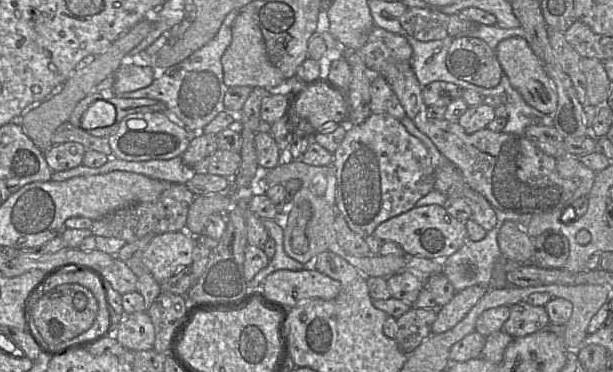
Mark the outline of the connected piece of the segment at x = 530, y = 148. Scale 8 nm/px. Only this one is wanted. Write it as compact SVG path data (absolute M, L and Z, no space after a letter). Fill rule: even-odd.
M412 69L399 71L395 79L386 81L416 127L455 165L469 188L482 195L494 209L515 214L537 214L572 201L577 179L561 177L556 169L557 159L543 153L524 136L487 128L467 133L457 122L430 118L428 106L422 98L422 86Z

